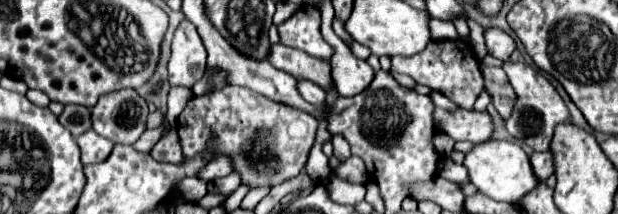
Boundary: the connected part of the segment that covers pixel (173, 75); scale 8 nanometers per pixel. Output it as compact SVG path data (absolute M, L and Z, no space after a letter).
M183 20L175 32L169 60L169 82L171 86L187 86L191 88L197 80L201 80L205 72L207 52L197 28Z

